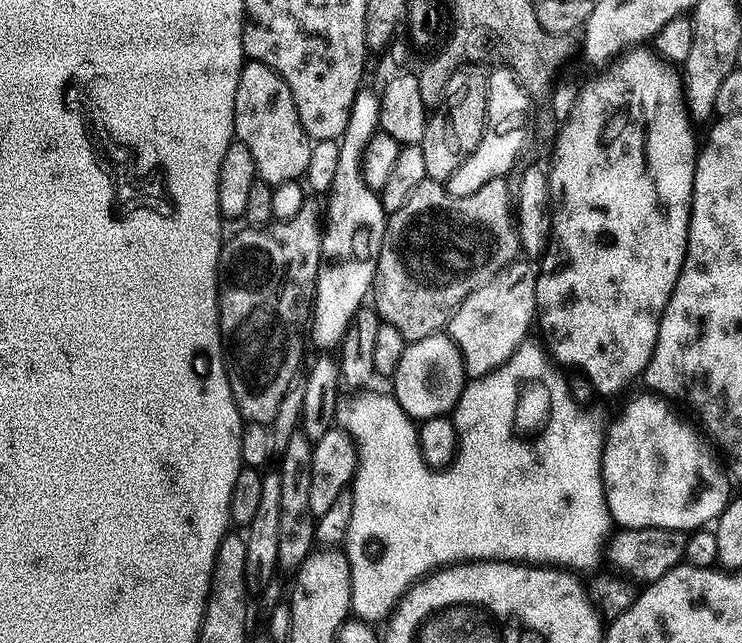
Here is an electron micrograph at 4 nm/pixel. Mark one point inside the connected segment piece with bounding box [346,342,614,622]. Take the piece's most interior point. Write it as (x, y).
(527, 486)

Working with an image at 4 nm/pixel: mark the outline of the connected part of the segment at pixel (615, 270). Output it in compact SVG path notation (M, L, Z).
M632 46L627 49L623 54L617 55L615 59L607 65L609 66L605 72L600 72L597 74L593 80L588 80L584 84L584 89L576 96L576 101L572 104L572 109L568 112L568 117L564 120L564 125L560 128L560 133L556 136L556 145L552 148L552 165L548 164L546 171L548 173L548 184L549 184L549 194L551 196L551 235L547 243L548 251L545 251L542 259L538 264L538 271L536 273L536 310L538 313L538 328L542 331L550 334L556 341L553 342L552 348L550 347L550 352L553 357L561 365L564 364L580 364L582 371L586 372L590 379L596 380L596 388L600 392L616 392L620 388L620 380L628 384L632 379L639 377L643 373L644 369L648 367L650 358L654 354L654 346L656 345L656 339L658 338L658 326L660 325L660 319L656 317L654 312L664 312L666 306L668 305L668 299L670 294L674 290L674 286L678 282L678 274L682 270L684 265L684 255L688 249L688 223L690 222L690 214L692 213L692 191L694 190L694 184L692 183L692 171L696 169L697 159L694 157L694 148L692 152L692 141L696 138L696 132L692 129L694 125L694 120L692 116L689 115L688 105L685 103L685 85L682 83L682 76L679 71L675 72L673 65L669 61L661 58L651 47L648 46Z

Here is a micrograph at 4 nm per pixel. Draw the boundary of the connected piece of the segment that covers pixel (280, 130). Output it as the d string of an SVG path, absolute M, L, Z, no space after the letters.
M248 60L238 78L238 90L234 94L234 130L235 139L250 150L256 163L257 177L265 185L299 181L305 175L313 141L309 140L298 118L290 86L286 86L270 66L257 60Z

